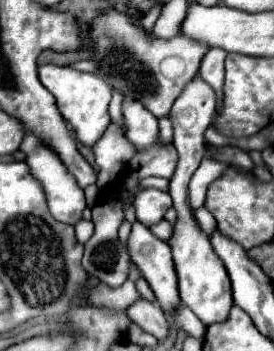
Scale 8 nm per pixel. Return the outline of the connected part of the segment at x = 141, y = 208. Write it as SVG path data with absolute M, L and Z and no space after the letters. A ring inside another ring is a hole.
M145 188L137 192L133 206L135 206L137 220L141 224L155 226L163 220L163 214L171 208L171 196L155 188Z

